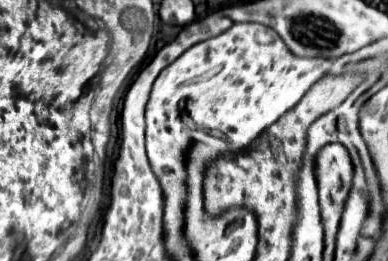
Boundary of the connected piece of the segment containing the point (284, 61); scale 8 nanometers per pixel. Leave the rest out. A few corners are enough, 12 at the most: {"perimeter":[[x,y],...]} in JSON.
{"perimeter":[[235,24],[157,76],[241,152],[335,60]]}

